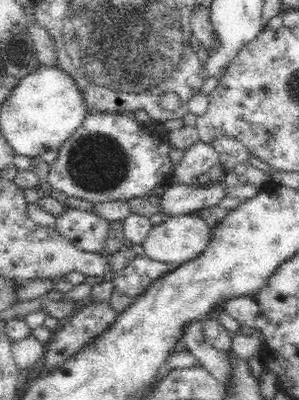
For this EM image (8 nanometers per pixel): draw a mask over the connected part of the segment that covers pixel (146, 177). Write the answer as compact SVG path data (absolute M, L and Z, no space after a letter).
M92 112L64 144L58 147L57 159L50 164L48 183L54 191L88 202L128 202L134 197L158 193L166 187L175 167L170 160L171 144L165 135L142 128L134 112Z

